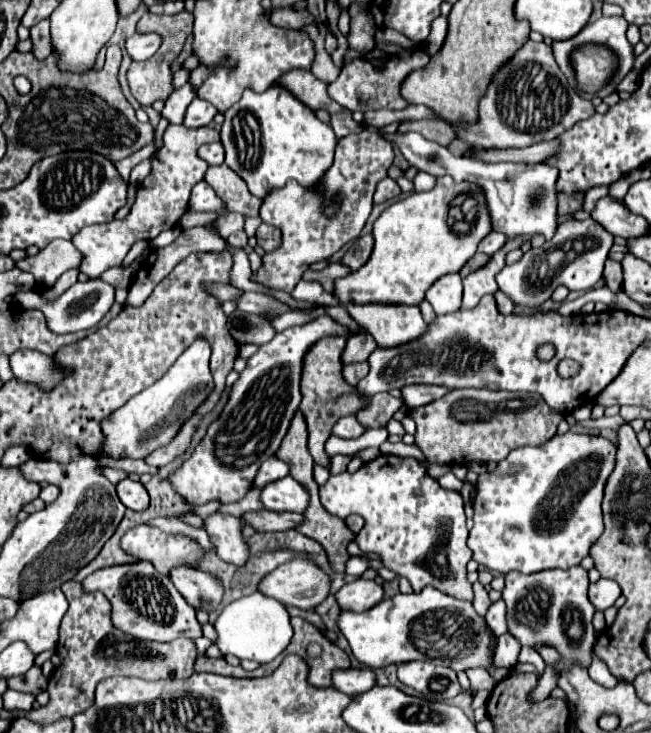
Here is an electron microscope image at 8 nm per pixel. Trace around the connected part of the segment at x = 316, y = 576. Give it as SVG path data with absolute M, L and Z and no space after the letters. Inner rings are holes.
M307 558L291 560L271 574L267 574L257 590L269 598L275 598L283 606L315 608L325 600L329 592L329 578Z

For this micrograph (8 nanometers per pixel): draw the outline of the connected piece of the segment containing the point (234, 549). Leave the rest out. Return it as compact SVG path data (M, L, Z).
M219 510L205 518L205 530L215 544L217 554L233 564L243 564L249 558L245 540L241 538L241 520Z

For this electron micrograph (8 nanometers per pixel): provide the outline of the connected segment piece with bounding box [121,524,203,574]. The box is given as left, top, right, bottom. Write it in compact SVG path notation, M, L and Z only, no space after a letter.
M145 524L129 530L121 540L121 548L127 554L153 562L161 574L169 574L173 566L197 562L203 552L203 548L189 536L171 536Z

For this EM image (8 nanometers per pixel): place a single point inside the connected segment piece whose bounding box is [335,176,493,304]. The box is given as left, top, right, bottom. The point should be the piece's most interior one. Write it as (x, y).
(419, 238)

